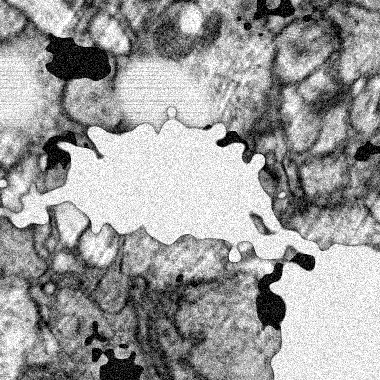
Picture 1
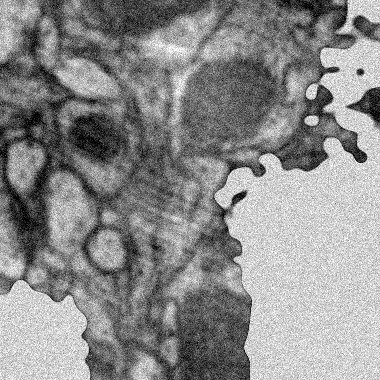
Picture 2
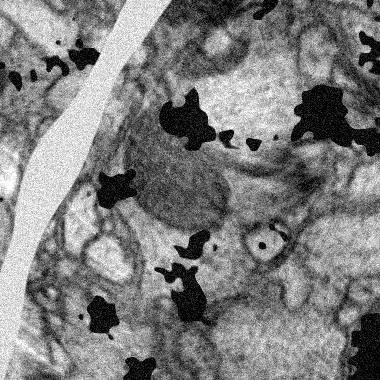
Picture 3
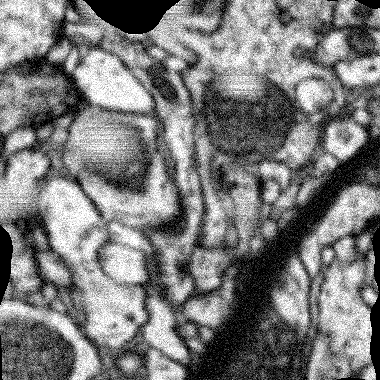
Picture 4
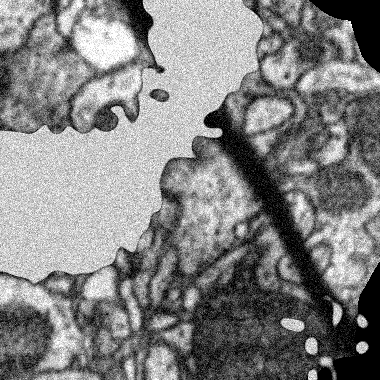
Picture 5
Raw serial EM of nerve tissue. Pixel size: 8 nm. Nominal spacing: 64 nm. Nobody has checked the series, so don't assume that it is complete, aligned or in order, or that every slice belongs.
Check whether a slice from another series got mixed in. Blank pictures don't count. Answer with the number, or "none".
none

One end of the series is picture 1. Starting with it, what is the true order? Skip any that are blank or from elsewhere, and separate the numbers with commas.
1, 3, 5, 2, 4

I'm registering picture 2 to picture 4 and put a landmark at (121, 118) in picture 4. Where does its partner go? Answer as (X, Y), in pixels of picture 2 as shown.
(101, 109)

